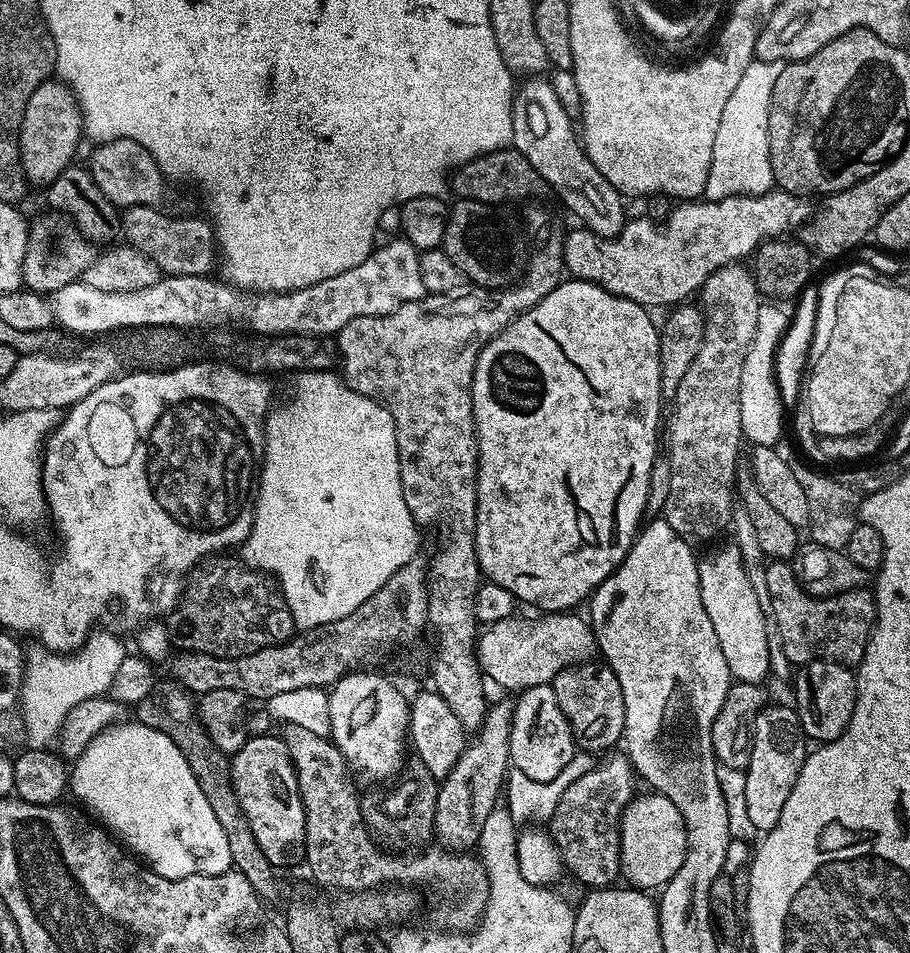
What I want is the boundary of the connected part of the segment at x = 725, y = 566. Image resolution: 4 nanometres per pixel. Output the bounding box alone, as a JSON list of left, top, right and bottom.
[698,542,772,684]

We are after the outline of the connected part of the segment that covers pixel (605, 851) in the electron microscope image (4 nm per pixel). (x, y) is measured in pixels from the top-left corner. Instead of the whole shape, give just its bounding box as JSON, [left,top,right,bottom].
[546,754,638,890]

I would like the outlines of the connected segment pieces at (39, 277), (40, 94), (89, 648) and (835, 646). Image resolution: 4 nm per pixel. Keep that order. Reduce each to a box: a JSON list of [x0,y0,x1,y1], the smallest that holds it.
[[22,210,98,294],[20,78,84,186],[18,630,126,750],[763,560,876,666]]

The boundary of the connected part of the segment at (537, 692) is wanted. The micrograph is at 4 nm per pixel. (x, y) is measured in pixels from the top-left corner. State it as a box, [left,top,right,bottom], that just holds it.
[508,684,578,782]

